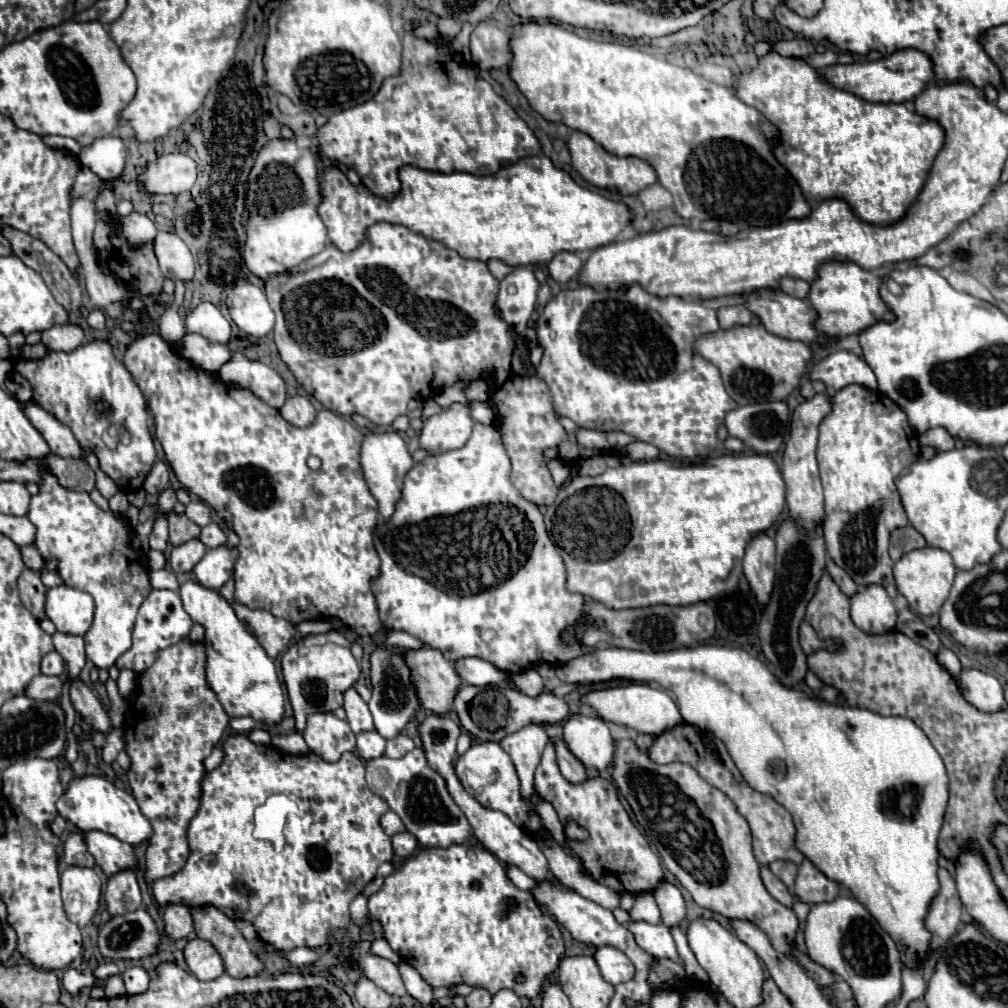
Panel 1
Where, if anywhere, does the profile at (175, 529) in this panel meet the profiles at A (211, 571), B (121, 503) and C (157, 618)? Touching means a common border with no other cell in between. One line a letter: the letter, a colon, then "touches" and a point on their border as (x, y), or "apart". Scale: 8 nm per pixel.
A: apart
B: apart
C: apart

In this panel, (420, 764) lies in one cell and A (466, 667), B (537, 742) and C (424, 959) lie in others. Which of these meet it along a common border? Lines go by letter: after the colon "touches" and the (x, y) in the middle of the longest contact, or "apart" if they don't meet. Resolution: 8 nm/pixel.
A: apart
B: apart
C: touches (448, 846)

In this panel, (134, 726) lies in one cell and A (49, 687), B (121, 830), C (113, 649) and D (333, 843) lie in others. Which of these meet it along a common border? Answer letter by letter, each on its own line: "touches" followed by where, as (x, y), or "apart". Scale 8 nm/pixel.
A: apart
B: touches (142, 812)
C: apart
D: touches (186, 834)

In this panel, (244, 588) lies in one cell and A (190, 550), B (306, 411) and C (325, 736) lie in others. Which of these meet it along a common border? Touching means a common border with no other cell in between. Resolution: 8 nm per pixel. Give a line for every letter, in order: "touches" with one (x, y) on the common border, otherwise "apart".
A: apart
B: touches (295, 425)
C: apart

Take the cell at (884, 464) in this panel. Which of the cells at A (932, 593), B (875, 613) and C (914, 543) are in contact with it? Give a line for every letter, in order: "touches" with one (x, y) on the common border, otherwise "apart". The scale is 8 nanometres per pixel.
A: touches (896, 587)
B: touches (882, 587)
C: touches (889, 542)

